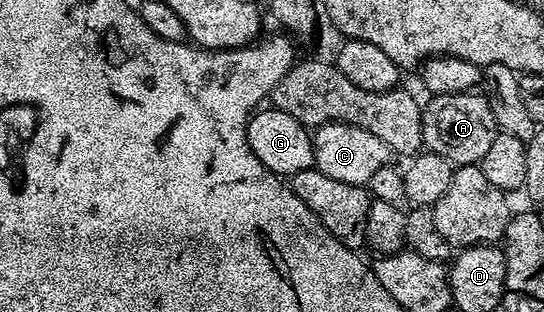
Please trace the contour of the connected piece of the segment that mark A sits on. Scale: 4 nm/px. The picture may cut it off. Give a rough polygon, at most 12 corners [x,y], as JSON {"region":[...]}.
{"region":[[437,94],[423,145],[456,166],[484,158],[498,133],[487,97]]}

